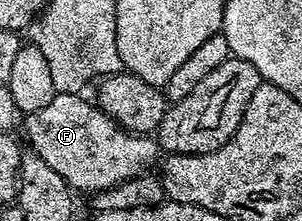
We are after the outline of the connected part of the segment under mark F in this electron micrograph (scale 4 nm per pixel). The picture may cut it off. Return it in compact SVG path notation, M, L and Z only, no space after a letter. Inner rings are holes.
M57 92L48 105L42 106L42 110L31 113L31 151L35 156L46 161L53 170L58 170L58 174L62 174L69 189L77 193L78 191L88 192L87 194L105 192L106 189L118 186L127 180L133 180L136 176L145 175L151 169L148 167L152 163L152 167L157 163L157 141L151 135L127 132L124 128L119 128L91 99L88 101L83 100L84 98L83 95L75 92Z

